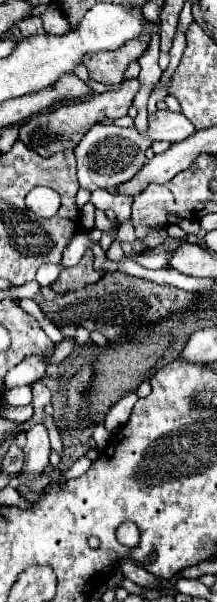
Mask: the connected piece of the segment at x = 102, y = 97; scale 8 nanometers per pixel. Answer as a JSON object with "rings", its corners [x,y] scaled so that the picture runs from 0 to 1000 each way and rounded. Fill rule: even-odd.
{"rings":[[[571,133],[553,150],[442,156],[442,159],[415,159],[369,169],[313,169],[313,173],[286,173],[249,183],[184,186],[92,209],[92,236],[203,262],[230,262],[240,256],[313,249],[313,246],[341,249],[359,243],[359,236],[378,233],[378,226],[415,216],[415,209],[452,206],[470,196],[535,199],[535,196],[581,193],[590,179],[608,176],[608,163],[636,153],[636,143],[645,143],[636,133]]]}

